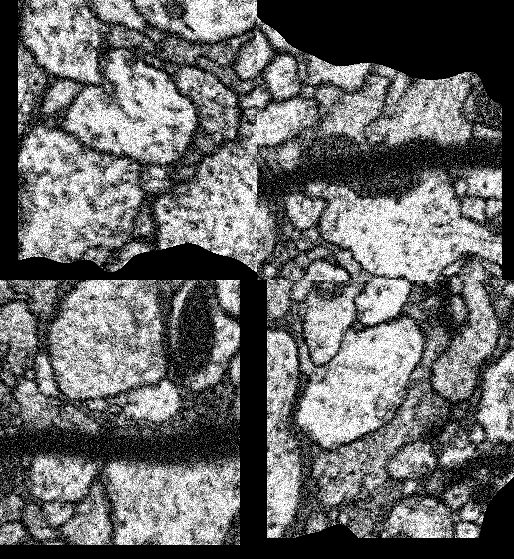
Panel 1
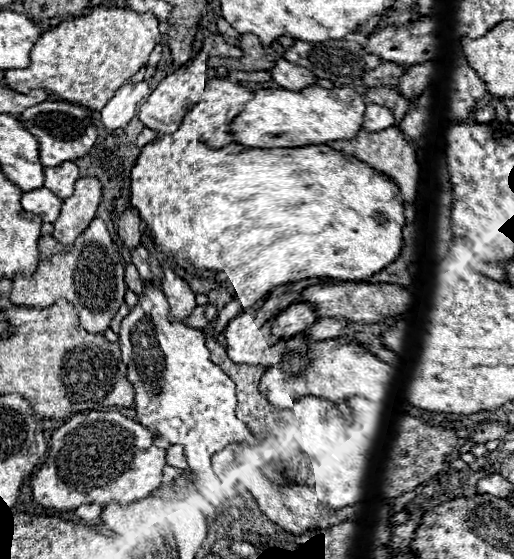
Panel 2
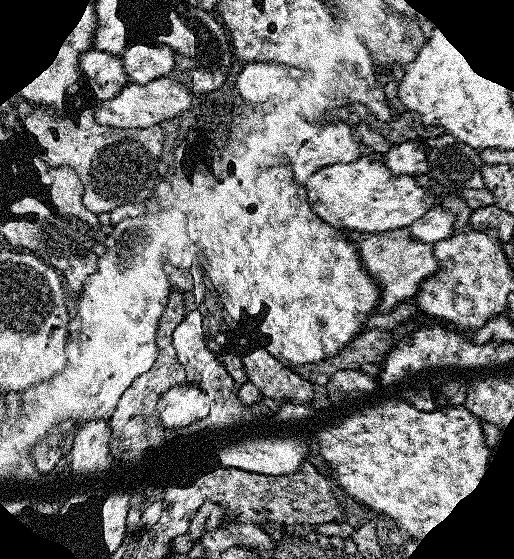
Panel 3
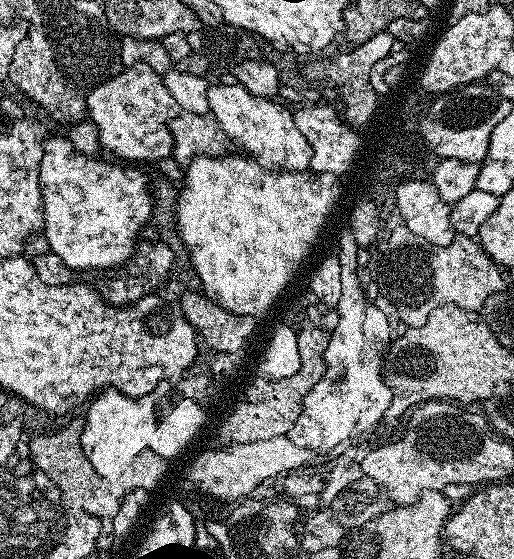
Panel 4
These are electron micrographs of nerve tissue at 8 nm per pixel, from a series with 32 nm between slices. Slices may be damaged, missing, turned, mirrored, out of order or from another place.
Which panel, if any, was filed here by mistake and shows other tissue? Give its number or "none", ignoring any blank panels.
none

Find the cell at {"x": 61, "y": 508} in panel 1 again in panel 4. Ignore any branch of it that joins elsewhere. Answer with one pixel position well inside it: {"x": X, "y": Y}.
{"x": 190, "y": 90}

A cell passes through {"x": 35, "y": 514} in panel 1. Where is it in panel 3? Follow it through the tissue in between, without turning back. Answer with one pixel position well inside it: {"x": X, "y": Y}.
{"x": 459, "y": 207}

